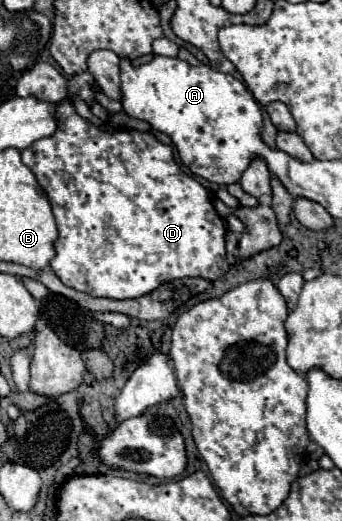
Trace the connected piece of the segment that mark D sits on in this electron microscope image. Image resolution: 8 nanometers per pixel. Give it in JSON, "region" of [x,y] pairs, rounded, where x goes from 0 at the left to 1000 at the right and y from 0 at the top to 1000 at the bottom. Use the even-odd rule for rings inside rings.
{"region":[[[202,194],[178,198],[167,225],[178,225],[178,248],[155,263],[126,263],[73,286],[67,309],[143,374],[173,440],[167,489],[143,509],[190,547],[266,570],[395,574],[442,562],[482,539],[535,532],[629,539],[670,520],[652,420],[635,413],[611,367],[512,313],[494,278],[412,251],[313,255],[231,225]]]}

